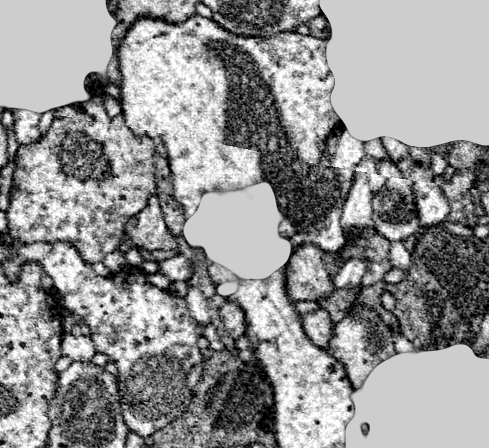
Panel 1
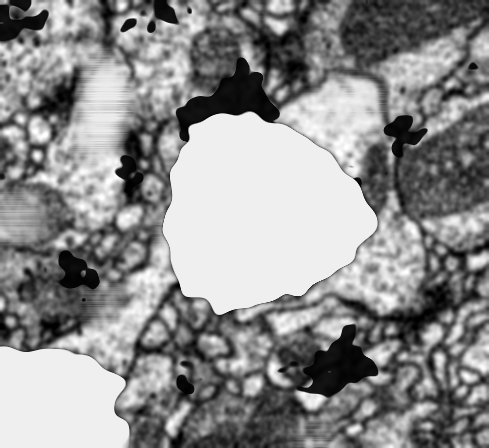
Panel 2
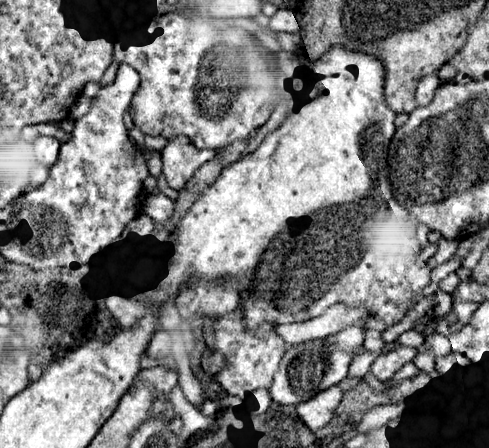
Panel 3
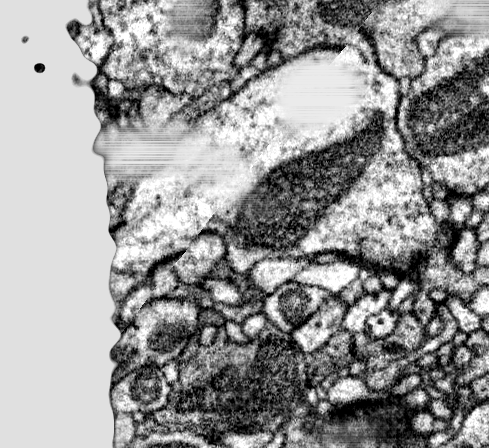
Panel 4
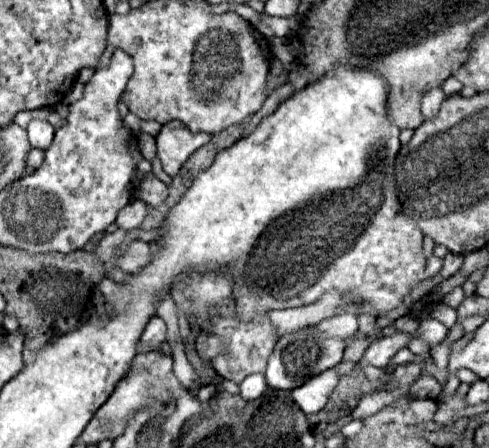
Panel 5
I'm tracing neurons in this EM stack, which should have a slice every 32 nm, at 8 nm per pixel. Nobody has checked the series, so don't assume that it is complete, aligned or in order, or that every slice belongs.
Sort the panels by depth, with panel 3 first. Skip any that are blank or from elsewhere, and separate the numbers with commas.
3, 5, 2, 1, 4

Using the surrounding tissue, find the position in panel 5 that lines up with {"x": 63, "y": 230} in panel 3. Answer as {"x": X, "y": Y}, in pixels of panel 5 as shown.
{"x": 58, "y": 215}

